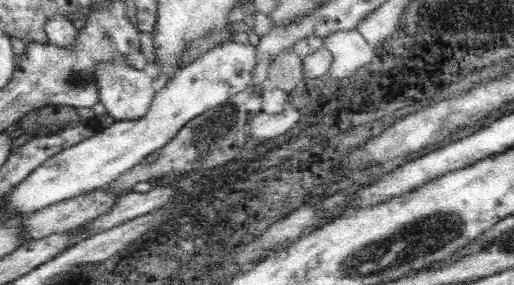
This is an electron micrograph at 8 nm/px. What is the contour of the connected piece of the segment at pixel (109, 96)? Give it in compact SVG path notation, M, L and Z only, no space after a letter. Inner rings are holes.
M120 62L98 64L95 67L96 84L101 102L106 106L109 116L115 121L138 121L144 119L157 92L156 81L145 70L138 70Z

